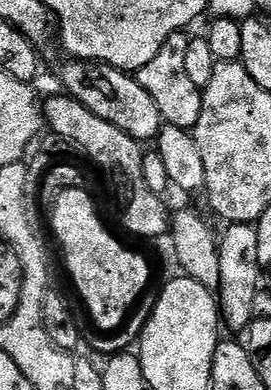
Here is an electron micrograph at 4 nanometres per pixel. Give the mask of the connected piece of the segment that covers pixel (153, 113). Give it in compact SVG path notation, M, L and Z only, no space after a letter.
M66 60L60 69L60 77L62 89L69 97L80 100L88 112L96 112L96 116L100 116L100 120L108 120L108 124L116 124L120 132L138 139L139 143L146 144L149 138L151 141L161 134L164 123L160 108L156 108L152 96L140 88L137 77L127 71L107 66L104 62Z

